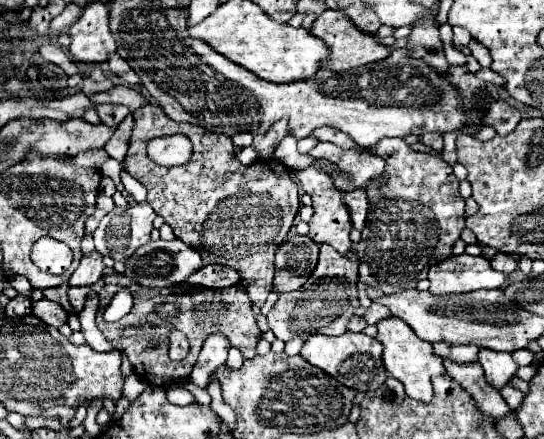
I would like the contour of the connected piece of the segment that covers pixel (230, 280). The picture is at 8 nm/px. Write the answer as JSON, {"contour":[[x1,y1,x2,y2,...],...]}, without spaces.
{"contour":[[205,265,199,271,195,271,195,275,191,275,191,279,187,279,187,283,191,285,201,285,201,287,229,287,239,283,239,271,227,267,227,265]]}

